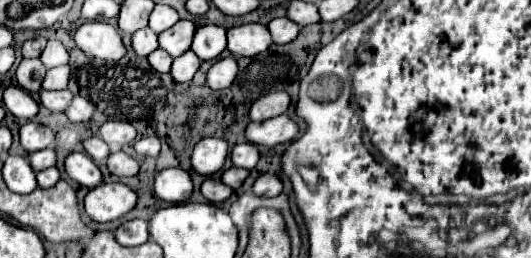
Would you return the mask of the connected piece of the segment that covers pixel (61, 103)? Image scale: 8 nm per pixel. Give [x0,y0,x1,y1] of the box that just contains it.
[39,89,73,111]

